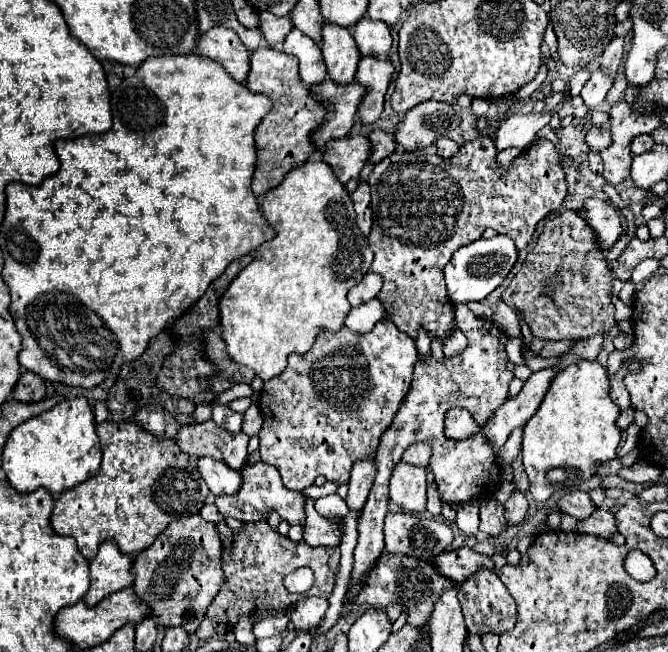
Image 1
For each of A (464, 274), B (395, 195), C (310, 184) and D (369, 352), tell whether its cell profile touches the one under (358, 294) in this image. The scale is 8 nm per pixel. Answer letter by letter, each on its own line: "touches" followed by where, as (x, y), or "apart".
A: apart
B: touches (382, 281)
C: touches (353, 287)
D: apart

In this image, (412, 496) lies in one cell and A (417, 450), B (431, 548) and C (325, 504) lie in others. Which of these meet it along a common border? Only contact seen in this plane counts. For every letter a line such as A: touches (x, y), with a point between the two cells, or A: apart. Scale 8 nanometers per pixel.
A: touches (413, 464)
B: touches (412, 513)
C: apart

